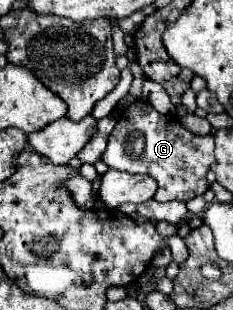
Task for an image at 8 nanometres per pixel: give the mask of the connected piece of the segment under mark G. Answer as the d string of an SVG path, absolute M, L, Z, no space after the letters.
M136 100L114 126L108 138L108 148L102 154L102 162L114 170L152 176L158 182L158 190L154 194L154 200L158 202L188 202L208 190L206 172L216 162L214 138L212 134L190 134L174 116L170 122L168 116L158 114L146 100Z

